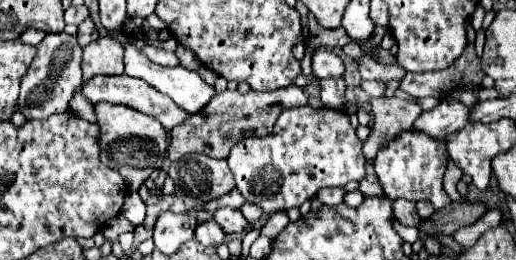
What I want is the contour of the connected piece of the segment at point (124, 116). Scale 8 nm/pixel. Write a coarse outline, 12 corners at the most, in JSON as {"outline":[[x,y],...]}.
{"outline":[[94,105],[100,161],[130,191],[162,167],[158,119],[126,105]]}

